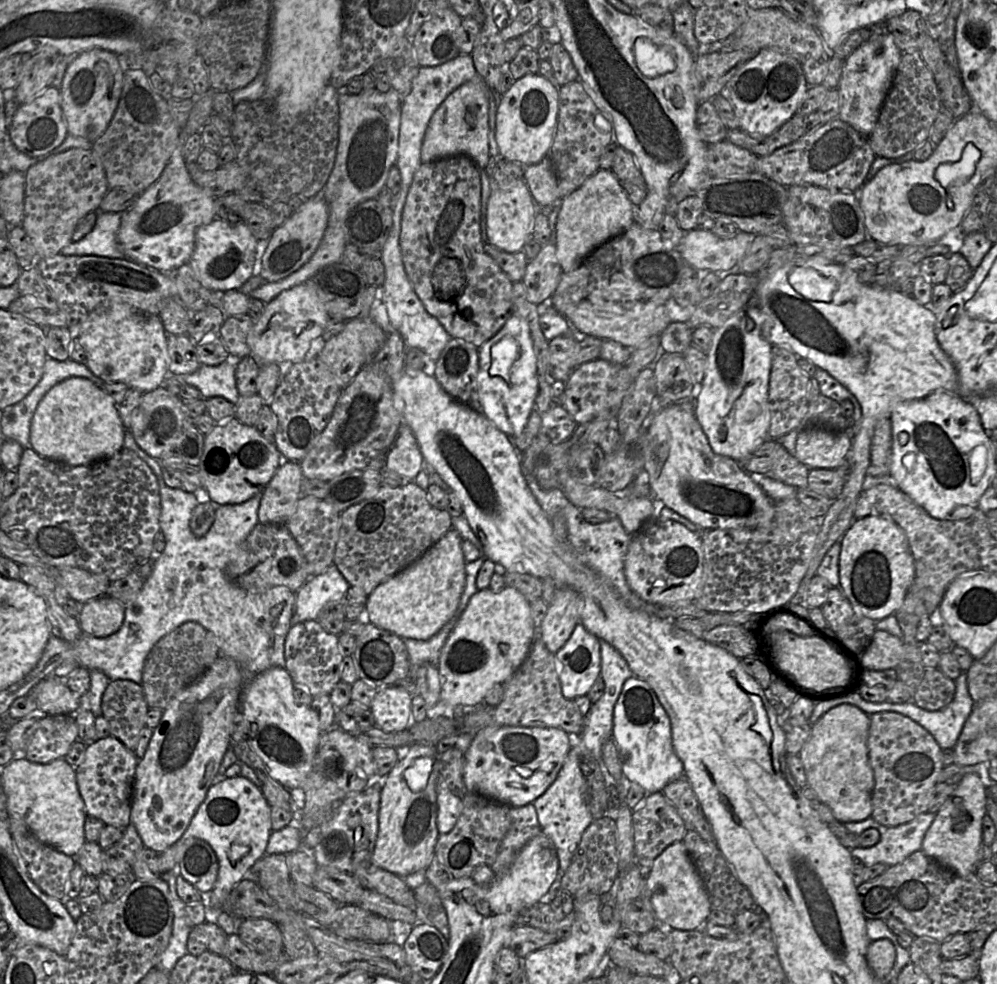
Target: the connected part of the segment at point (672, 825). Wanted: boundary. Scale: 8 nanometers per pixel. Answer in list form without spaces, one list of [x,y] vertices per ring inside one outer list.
[[[662,792],[646,796],[643,803],[633,810],[632,823],[636,863],[643,870],[649,870],[657,856],[669,845],[682,841],[687,831],[685,822]]]

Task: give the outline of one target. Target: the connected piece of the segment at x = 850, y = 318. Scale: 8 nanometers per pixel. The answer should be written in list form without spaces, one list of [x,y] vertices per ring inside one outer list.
[[[807,258],[788,262],[774,272],[765,276],[758,283],[755,289],[755,295],[759,301],[759,309],[764,316],[763,334],[766,339],[772,345],[783,345],[788,347],[797,357],[808,359],[817,368],[821,368],[828,372],[856,397],[862,409],[862,418],[858,432],[853,436],[851,449],[846,456],[850,462],[850,473],[848,478],[845,480],[841,494],[837,499],[833,500],[828,512],[821,519],[821,528],[816,539],[809,568],[803,577],[796,594],[790,600],[790,604],[806,606],[806,592],[809,581],[817,574],[818,567],[827,551],[846,533],[846,531],[851,527],[853,521],[856,520],[854,517],[855,505],[860,493],[863,491],[864,480],[867,475],[867,469],[870,465],[870,448],[876,424],[881,419],[890,418],[892,411],[899,403],[924,398],[938,389],[956,392],[958,389],[958,377],[952,360],[942,350],[937,341],[935,335],[935,316],[928,306],[919,304],[911,296],[903,295],[896,289],[874,287],[867,283],[862,283],[856,278],[854,273],[843,264],[834,263],[823,258]]]

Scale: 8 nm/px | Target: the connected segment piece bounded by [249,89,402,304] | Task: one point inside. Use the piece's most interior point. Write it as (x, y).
(369, 125)

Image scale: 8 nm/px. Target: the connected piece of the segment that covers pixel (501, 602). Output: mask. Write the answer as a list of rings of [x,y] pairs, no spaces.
[[[505,586],[498,592],[490,588],[478,590],[468,602],[456,626],[449,635],[438,661],[440,699],[452,706],[477,707],[497,685],[504,685],[526,659],[537,636],[530,603],[517,589]]]

